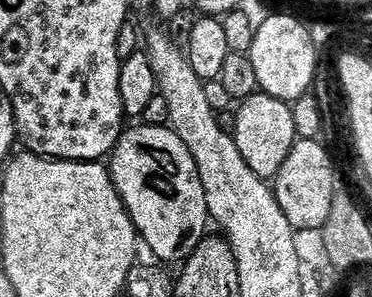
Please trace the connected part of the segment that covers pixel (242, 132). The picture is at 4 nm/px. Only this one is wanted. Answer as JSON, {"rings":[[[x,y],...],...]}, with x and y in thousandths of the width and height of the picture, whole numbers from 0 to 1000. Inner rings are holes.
{"rings":[[[696,310],[659,333],[642,357],[651,360],[629,397],[629,424],[624,421],[634,498],[645,498],[656,552],[667,552],[688,593],[731,606],[753,579],[763,539],[774,539],[774,512],[785,512],[793,478],[804,475],[782,347],[755,343],[728,316]]]}

